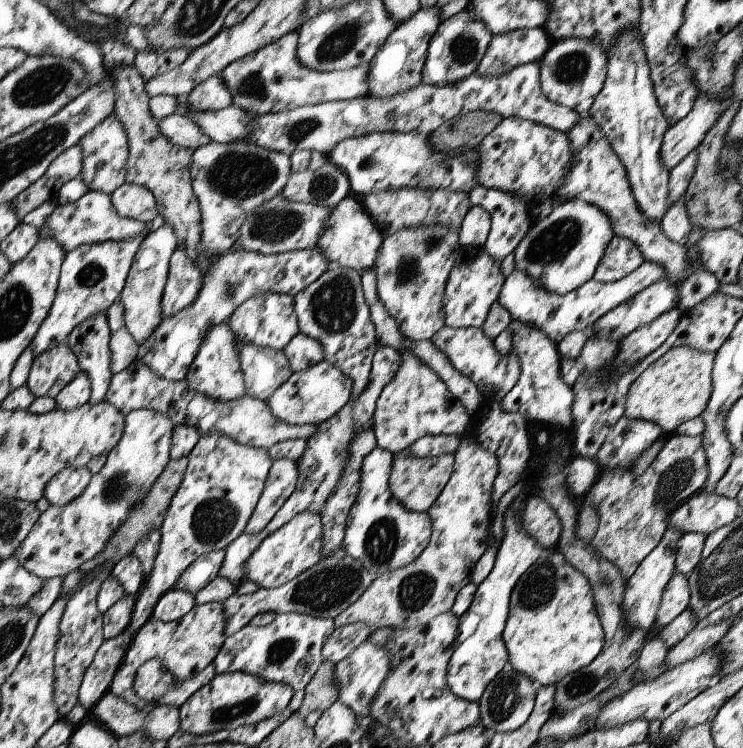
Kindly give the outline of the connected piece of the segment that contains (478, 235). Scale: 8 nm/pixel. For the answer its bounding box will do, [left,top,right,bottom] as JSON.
[459,205,491,247]

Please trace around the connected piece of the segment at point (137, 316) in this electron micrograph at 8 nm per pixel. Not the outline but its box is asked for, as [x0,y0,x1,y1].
[120,224,177,347]

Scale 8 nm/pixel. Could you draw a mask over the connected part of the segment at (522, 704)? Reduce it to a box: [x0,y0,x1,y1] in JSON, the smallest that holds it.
[478,662,537,732]

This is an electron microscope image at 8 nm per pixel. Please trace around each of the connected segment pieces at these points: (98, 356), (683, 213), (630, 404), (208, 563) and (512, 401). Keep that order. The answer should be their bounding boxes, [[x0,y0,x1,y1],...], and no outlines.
[[66,312,113,404],[659,194,693,246],[626,346,717,435],[175,549,225,594],[500,322,574,431]]

